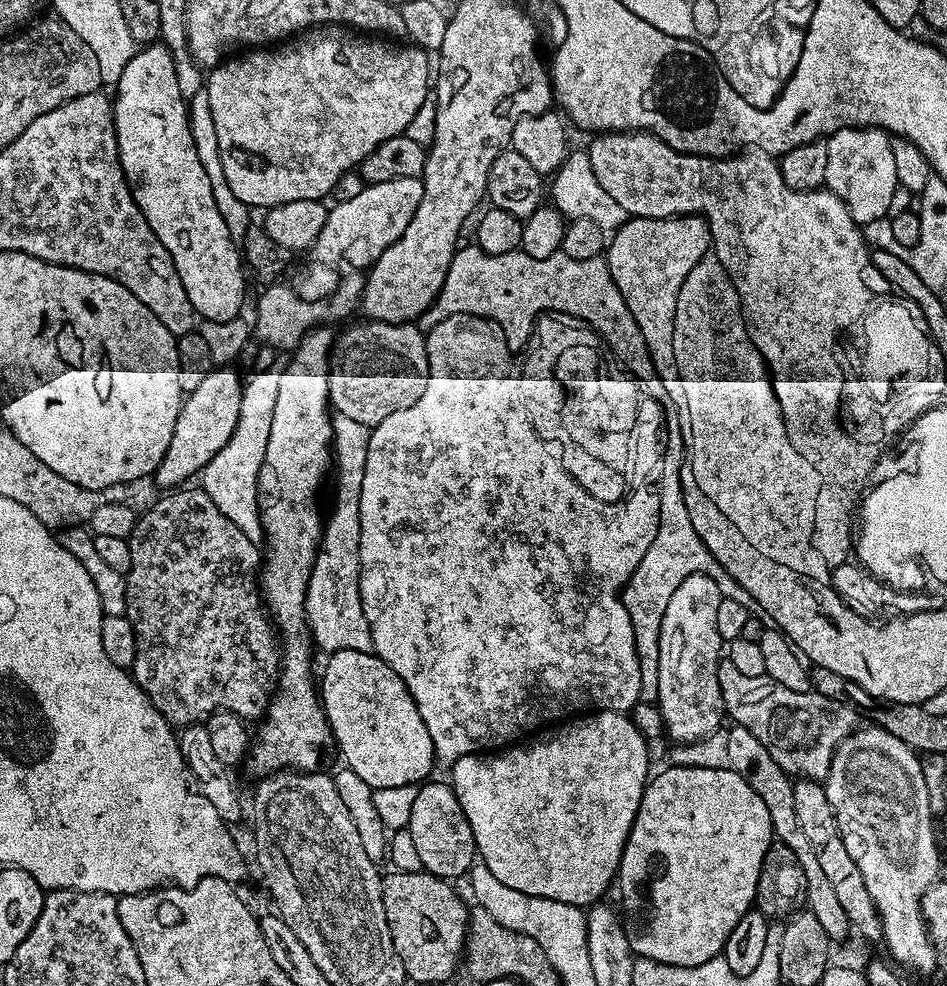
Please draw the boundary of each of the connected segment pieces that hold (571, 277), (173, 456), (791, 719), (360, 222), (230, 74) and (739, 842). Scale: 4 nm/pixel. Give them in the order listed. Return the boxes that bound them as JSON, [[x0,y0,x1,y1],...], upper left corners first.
[[418,246,670,404],[154,366,244,490],[718,658,858,782],[294,177,424,301],[206,26,430,210],[618,766,774,968]]

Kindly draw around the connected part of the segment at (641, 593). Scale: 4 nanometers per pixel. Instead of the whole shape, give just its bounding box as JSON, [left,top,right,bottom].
[623,530,733,704]

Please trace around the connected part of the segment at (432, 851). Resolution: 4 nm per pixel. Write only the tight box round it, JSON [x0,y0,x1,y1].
[406,781,477,880]

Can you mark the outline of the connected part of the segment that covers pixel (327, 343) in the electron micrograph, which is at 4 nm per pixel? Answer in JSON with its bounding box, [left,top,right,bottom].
[246,326,338,778]

